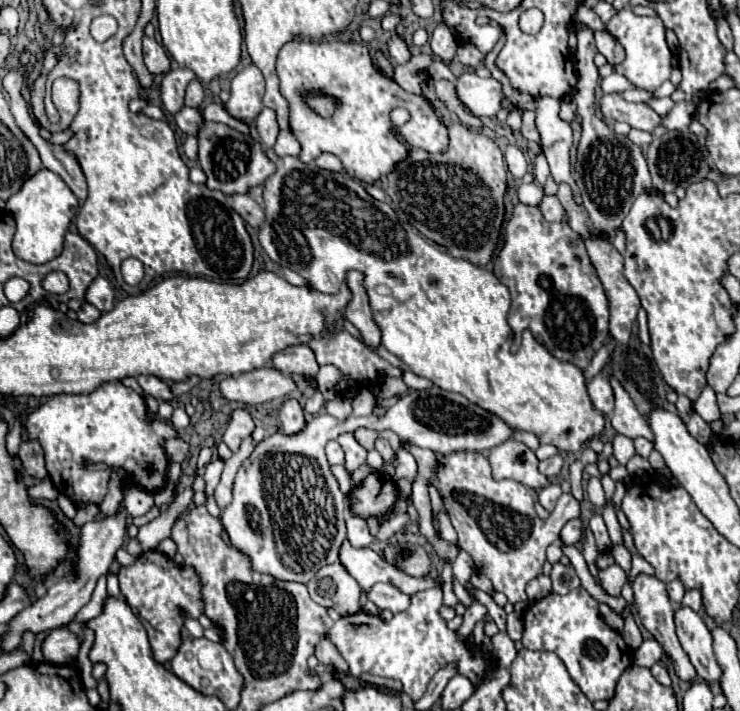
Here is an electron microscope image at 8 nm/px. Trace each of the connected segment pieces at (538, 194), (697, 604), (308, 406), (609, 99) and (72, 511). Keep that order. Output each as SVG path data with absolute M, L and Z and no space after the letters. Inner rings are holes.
M536 182L532 184L522 184L518 188L518 198L522 204L526 206L538 206L538 202L542 202L542 186L538 186Z
M700 588L688 590L688 592L684 594L682 606L690 606L692 610L700 610L700 608L702 608L702 590L700 590Z
M317 391L305 404L304 411L309 414L317 413L325 404L325 400L320 391Z
M604 94L600 98L600 112L608 120L626 122L632 128L646 132L652 132L656 126L660 126L660 116L648 104L626 102L622 94Z
M60 494L57 498L60 509L70 519L73 519L76 515L77 507L65 494Z

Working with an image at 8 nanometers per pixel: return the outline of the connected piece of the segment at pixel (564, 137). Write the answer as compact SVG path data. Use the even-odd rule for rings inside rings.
M538 98L538 110L536 110L536 126L540 132L540 148L548 158L550 174L556 184L560 182L572 182L570 174L570 146L572 146L572 128L568 122L562 122L560 116L560 102L556 98Z

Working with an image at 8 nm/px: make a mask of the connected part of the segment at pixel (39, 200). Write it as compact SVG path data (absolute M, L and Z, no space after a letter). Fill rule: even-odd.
M42 168L6 202L6 212L12 214L16 222L16 236L12 240L14 254L30 264L46 264L54 260L64 248L64 236L70 230L78 206L80 202L66 182L58 174Z

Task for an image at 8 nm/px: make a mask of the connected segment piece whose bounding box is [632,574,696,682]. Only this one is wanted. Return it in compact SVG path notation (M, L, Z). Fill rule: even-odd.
M638 574L634 578L634 602L636 602L636 610L638 610L638 616L642 616L642 624L644 628L662 644L664 652L670 656L670 660L674 662L674 670L676 674L686 680L686 682L692 682L696 678L696 670L690 662L690 658L686 656L686 652L682 650L680 642L678 642L678 636L676 636L676 628L674 628L674 602L670 602L668 598L668 592L666 592L666 584L662 580L658 580L656 576L646 576L646 574Z

